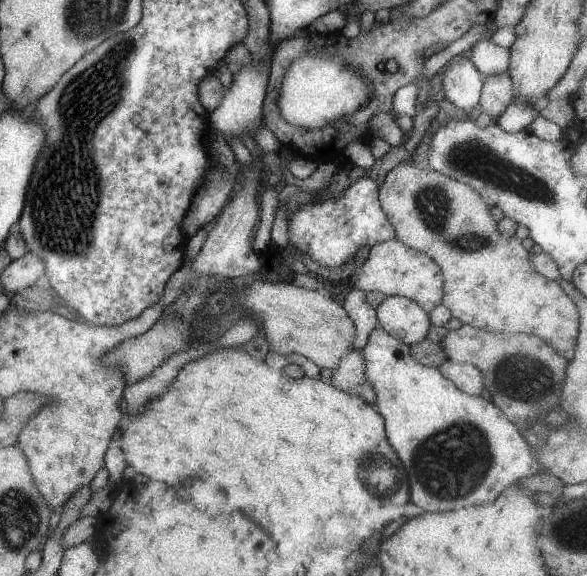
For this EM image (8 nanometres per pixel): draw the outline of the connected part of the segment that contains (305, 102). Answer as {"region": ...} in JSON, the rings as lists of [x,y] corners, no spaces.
{"region":[[[306,54],[288,67],[278,99],[284,120],[305,129],[334,122],[337,118],[356,112],[369,103],[373,86],[352,64],[342,63],[336,56],[324,59],[321,55]]]}

